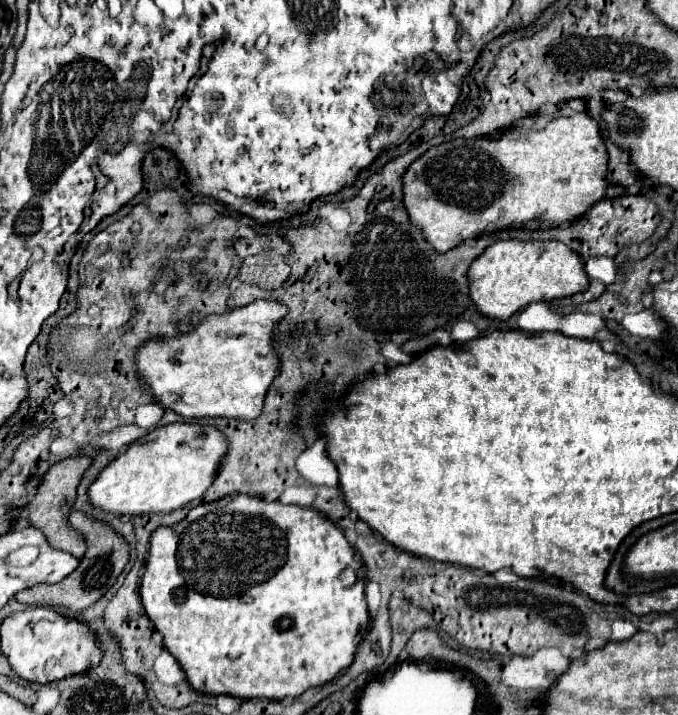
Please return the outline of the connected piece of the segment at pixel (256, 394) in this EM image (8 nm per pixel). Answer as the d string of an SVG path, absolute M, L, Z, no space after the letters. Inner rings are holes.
M256 300L244 308L218 316L202 316L190 334L168 340L150 340L136 352L140 380L152 388L156 402L166 410L174 410L184 418L222 416L254 420L264 408L264 396L280 370L280 354L274 350L274 328L286 316L288 308L272 300Z

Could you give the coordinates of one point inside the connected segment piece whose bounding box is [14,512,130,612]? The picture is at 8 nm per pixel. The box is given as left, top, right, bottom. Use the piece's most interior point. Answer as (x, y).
(108, 553)

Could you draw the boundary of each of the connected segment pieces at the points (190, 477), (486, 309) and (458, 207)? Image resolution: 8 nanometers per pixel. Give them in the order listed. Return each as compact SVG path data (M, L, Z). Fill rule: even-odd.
M178 422L160 426L154 434L150 440L130 444L124 454L100 472L88 490L96 508L130 516L172 512L200 498L210 488L228 452L228 438L216 426Z
M498 240L470 266L470 298L484 316L508 320L530 302L548 302L568 298L588 290L590 278L584 272L582 258L562 242L542 240Z
M564 106L562 110L556 110L554 114L536 114L532 120L516 124L514 128L508 128L504 134L498 134L498 140L488 138L488 136L486 138L470 138L470 140L458 138L458 140L450 140L450 142L444 142L440 146L430 148L404 174L404 206L408 210L408 216L410 216L412 224L418 226L424 232L428 244L432 244L438 252L448 252L448 250L456 248L458 244L462 244L468 238L474 238L474 236L484 234L484 232L488 234L488 232L504 230L512 224L526 224L530 220L538 220L538 222L552 222L552 224L558 226L558 224L572 222L572 220L580 218L588 208L592 208L598 200L604 198L606 188L610 186L606 182L606 170L608 170L608 152L606 152L606 144L600 136L598 122L592 116L588 116L586 112L576 112L568 106Z

